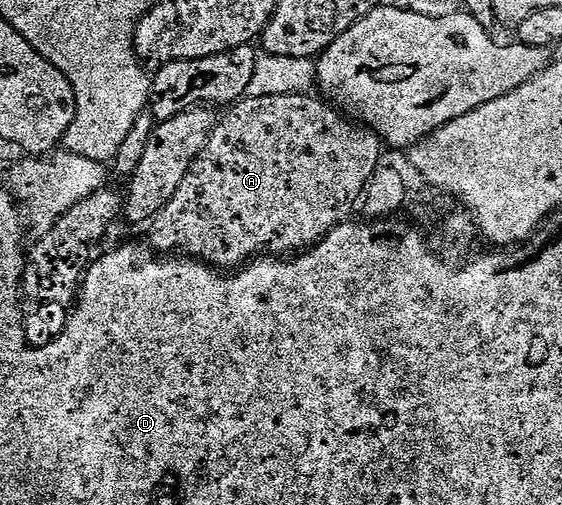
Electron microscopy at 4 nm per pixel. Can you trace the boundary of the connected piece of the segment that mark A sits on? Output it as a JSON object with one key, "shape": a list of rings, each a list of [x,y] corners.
{"shape":[[[311,93],[291,94],[290,96],[258,96],[257,98],[243,97],[239,102],[227,107],[219,115],[216,127],[212,129],[210,140],[206,140],[206,148],[190,164],[190,172],[186,172],[178,192],[174,192],[174,200],[158,212],[158,216],[152,219],[148,238],[151,249],[156,252],[175,252],[180,256],[187,256],[209,266],[215,266],[224,272],[232,272],[237,268],[253,261],[257,256],[295,256],[305,250],[311,250],[318,245],[330,231],[340,223],[349,221],[352,214],[358,210],[358,203],[363,199],[364,189],[368,187],[368,181],[374,176],[374,172],[382,164],[380,149],[382,143],[373,130],[367,126],[345,116],[335,105],[329,104],[323,97],[312,98]]]}

